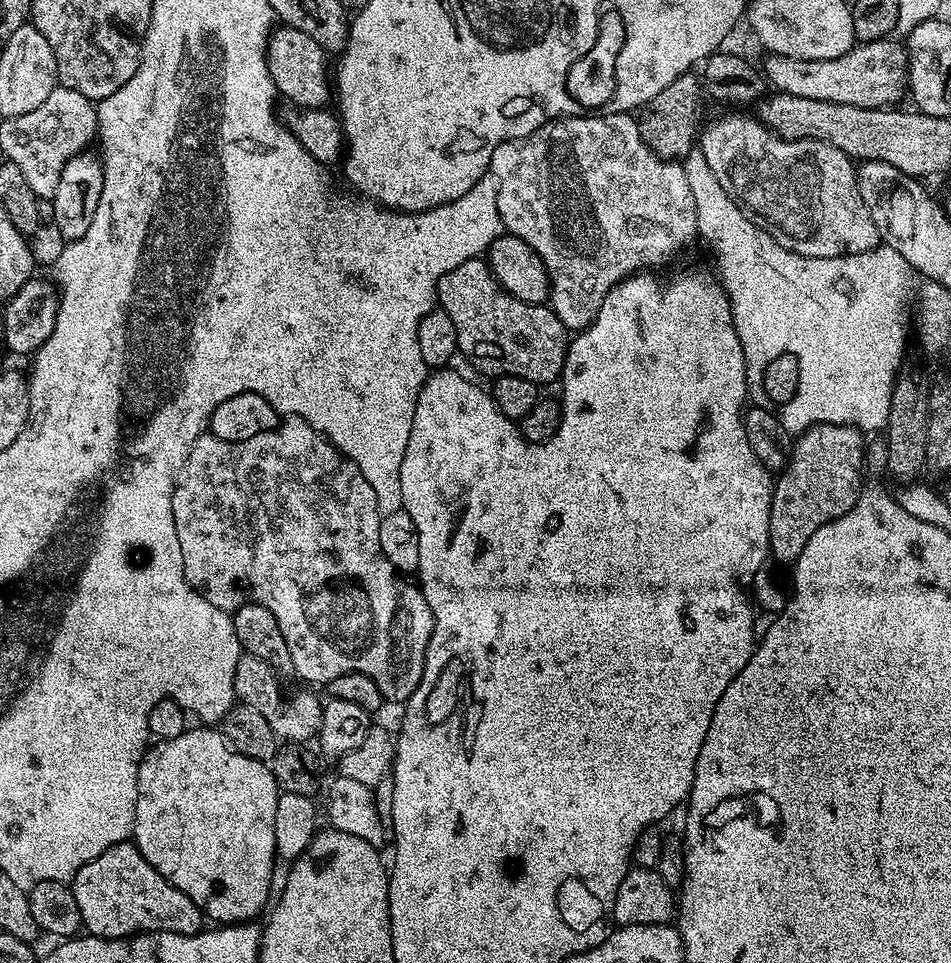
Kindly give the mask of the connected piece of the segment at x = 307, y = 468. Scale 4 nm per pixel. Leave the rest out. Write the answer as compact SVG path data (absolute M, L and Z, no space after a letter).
M295 418L281 419L280 425L269 432L254 434L246 442L222 442L211 434L200 436L194 442L186 462L176 479L172 491L172 509L174 526L178 530L178 542L182 546L182 566L184 577L196 592L203 592L210 606L218 606L226 613L233 613L246 602L261 604L274 614L278 626L282 629L282 638L286 638L286 650L290 650L293 673L312 684L328 685L338 674L357 672L374 678L378 690L382 690L385 701L400 700L407 702L410 694L422 682L422 670L426 662L426 646L430 642L433 618L424 593L407 575L397 572L396 567L380 555L378 530L380 529L381 509L372 487L362 480L362 470L352 460L344 457L333 444L318 430L311 428L305 420Z

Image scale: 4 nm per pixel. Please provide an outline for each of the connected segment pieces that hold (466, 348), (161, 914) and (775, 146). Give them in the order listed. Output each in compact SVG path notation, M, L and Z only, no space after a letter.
M487 259L462 262L440 277L436 299L454 322L459 355L465 356L488 378L521 376L538 386L559 381L570 343L564 323L543 304L527 304L504 291L488 267Z
M132 842L110 846L110 850L98 854L98 858L86 862L86 866L82 866L76 871L70 885L74 901L78 902L78 910L81 911L82 925L93 936L118 940L121 936L134 936L141 932L194 934L201 931L206 924L206 917L199 906L190 902L190 898L186 894L182 894L182 890L178 890L170 882L166 882L166 878L162 878L162 874L158 874L158 870L154 870L154 866L150 866L150 862L146 862L146 858L142 858L142 854Z
M750 114L749 116L724 116L721 120L714 121L705 132L703 129L699 133L698 146L702 150L702 154L706 154L706 163L710 165L710 171L714 173L714 178L718 178L718 186L722 186L722 190L726 190L726 194L730 194L730 198L743 210L746 218L750 218L763 232L770 234L770 238L774 238L774 242L786 246L786 250L810 258L834 258L835 256L853 256L870 252L877 247L880 235L874 226L874 218L870 218L870 210L866 210L866 202L862 202L862 194L858 190L856 181L854 161L851 156L842 154L842 150L838 150L838 146L830 146L826 142L817 140L783 140L777 132L767 128L765 124L760 123L759 119Z

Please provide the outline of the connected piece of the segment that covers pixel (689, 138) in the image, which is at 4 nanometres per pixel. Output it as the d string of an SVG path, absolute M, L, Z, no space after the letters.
M684 73L646 102L637 113L639 133L653 153L663 160L681 161L695 147L700 100L704 98L701 79L695 73Z

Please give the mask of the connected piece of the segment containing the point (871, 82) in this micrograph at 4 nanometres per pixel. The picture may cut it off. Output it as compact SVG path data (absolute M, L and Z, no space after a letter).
M885 38L882 40L866 40L857 43L846 54L842 54L838 58L830 58L829 60L795 60L789 56L777 56L775 54L765 55L764 66L762 64L762 73L764 79L777 92L785 92L786 94L795 94L798 98L818 98L818 102L842 102L846 106L862 106L863 108L890 108L899 105L899 100L905 99L908 92L908 49L903 43L895 44L895 39Z

